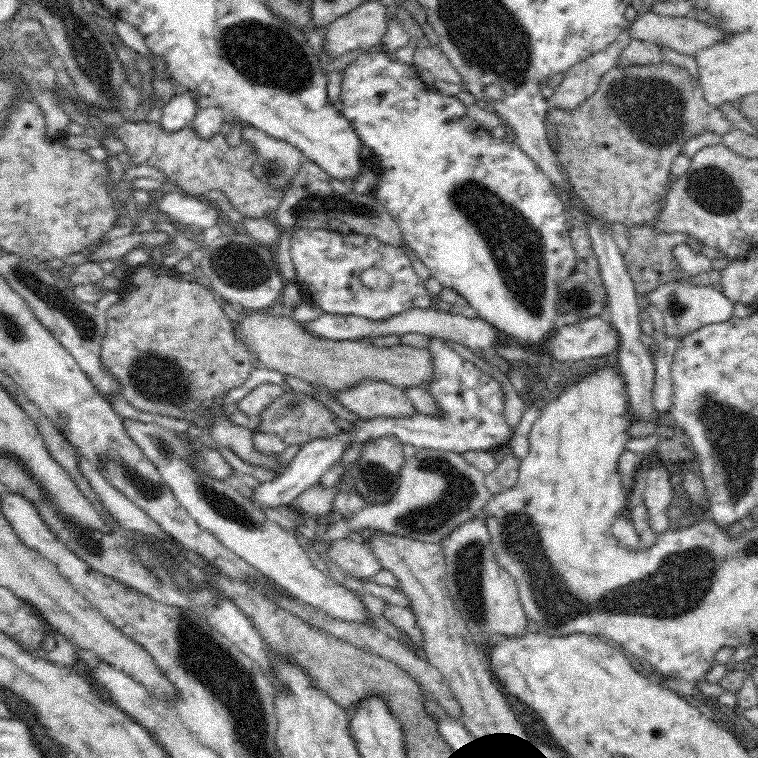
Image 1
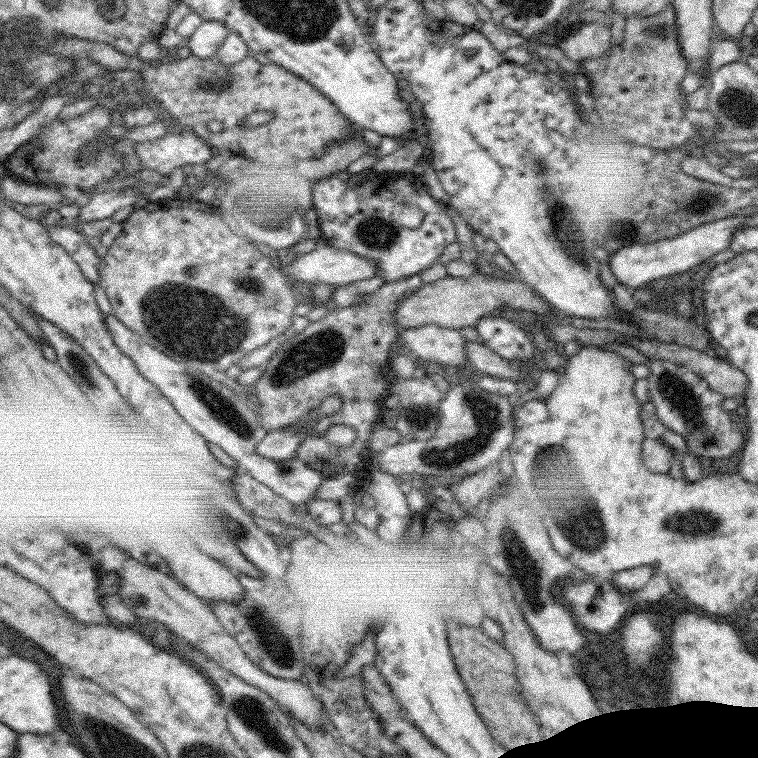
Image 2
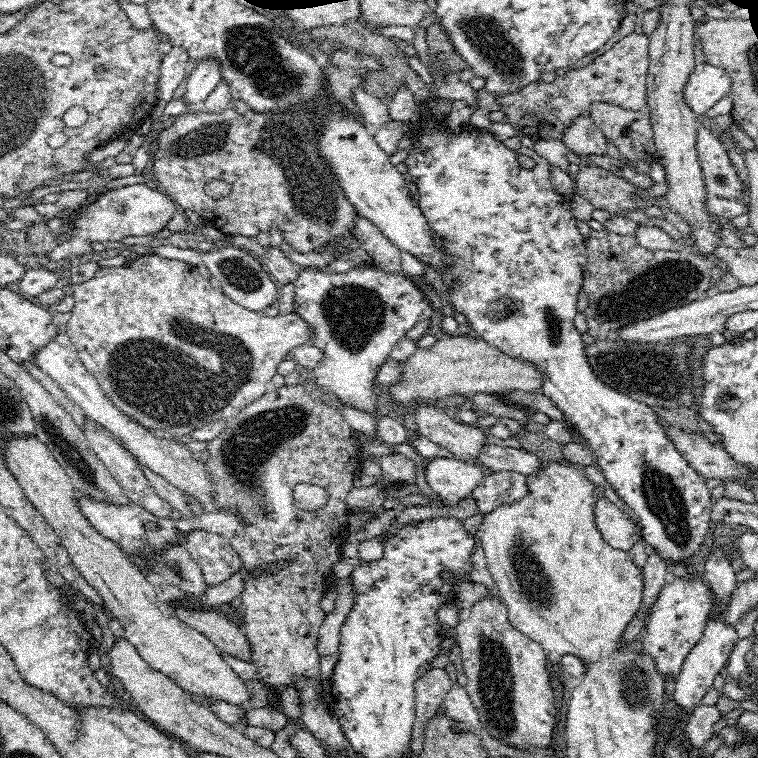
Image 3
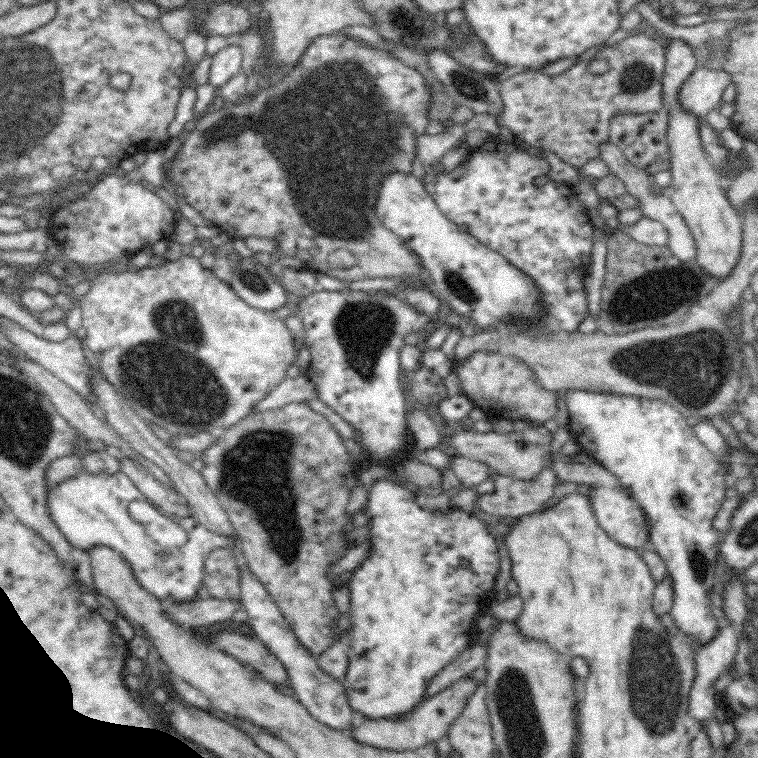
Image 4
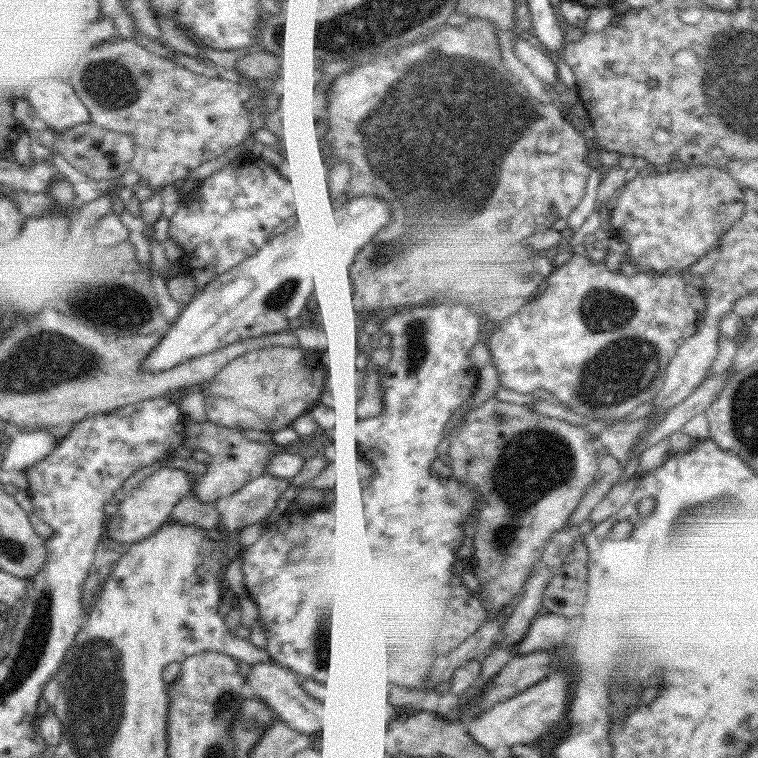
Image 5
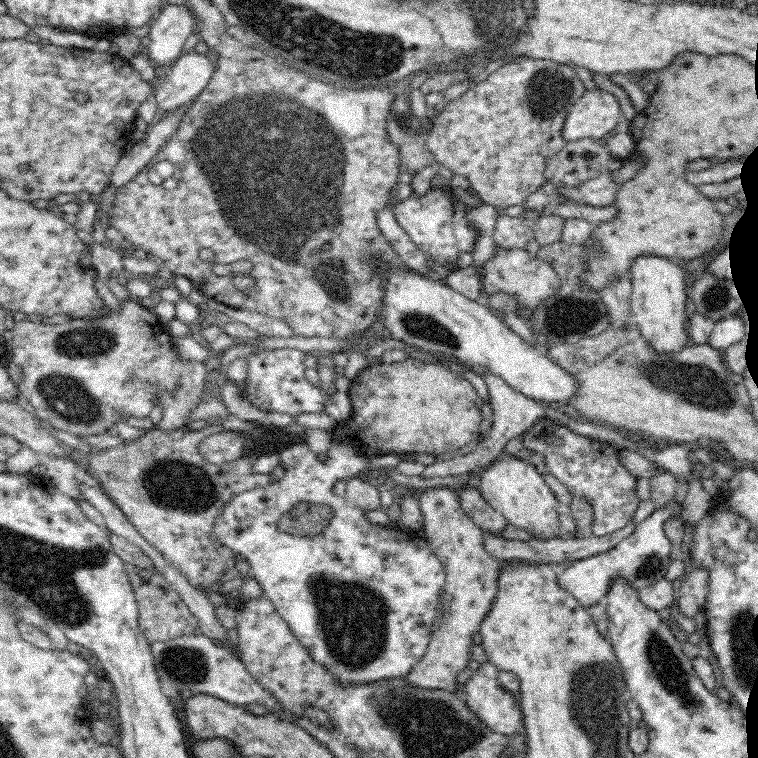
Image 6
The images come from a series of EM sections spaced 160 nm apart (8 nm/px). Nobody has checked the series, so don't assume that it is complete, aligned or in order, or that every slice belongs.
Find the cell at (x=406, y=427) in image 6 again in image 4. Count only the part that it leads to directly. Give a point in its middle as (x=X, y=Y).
(x=505, y=389)

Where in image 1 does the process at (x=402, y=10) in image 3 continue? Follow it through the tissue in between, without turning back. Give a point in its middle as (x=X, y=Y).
(x=365, y=27)

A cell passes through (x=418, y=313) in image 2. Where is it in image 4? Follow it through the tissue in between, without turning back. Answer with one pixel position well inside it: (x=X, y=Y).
(x=696, y=366)

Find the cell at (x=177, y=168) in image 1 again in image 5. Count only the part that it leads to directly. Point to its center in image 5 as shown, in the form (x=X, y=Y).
(x=450, y=136)

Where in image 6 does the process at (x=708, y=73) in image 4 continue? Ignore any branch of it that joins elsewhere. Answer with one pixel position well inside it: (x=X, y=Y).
(x=598, y=114)

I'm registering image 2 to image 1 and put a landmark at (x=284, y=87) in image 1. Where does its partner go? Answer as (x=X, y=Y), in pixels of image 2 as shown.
(x=302, y=24)

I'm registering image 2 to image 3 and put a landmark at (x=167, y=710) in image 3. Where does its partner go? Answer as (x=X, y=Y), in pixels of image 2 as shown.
(x=207, y=650)

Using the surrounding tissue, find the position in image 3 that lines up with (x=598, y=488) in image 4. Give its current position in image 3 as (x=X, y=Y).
(x=584, y=490)

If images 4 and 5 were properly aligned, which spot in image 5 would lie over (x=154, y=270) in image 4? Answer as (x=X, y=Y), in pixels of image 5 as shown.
(x=617, y=265)

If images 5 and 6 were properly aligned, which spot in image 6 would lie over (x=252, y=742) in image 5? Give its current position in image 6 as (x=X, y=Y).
(x=431, y=754)

